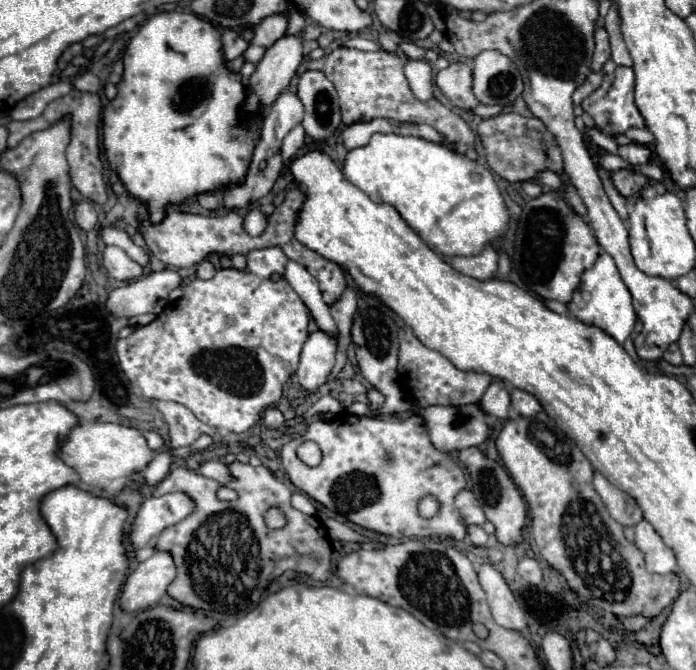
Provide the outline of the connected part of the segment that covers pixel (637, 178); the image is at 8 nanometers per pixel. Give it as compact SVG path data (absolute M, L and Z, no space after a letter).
M630 170L612 172L612 180L618 186L618 190L620 190L622 196L632 196L634 192L640 190L640 186L646 186L646 182L648 182L646 176L636 174L636 172L630 172Z

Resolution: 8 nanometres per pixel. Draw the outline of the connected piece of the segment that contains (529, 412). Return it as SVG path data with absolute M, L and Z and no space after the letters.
M514 390L512 392L512 408L520 416L536 416L542 410L540 402L532 394L528 394L524 390Z

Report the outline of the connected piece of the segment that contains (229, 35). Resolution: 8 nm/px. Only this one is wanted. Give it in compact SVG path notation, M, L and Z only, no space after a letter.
M230 28L222 30L222 44L224 44L224 54L228 62L242 56L242 52L250 46L248 40L244 40L236 30L230 30Z

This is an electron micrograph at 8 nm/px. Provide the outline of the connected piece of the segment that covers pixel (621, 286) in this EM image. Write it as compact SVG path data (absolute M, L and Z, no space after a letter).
M600 254L598 260L594 262L594 266L582 274L582 282L580 282L578 290L574 292L572 302L568 304L568 312L584 324L598 326L608 336L612 336L618 344L622 344L632 334L634 324L636 324L636 312L632 306L632 296L626 288L626 284L622 282L620 272L618 272L612 256Z

